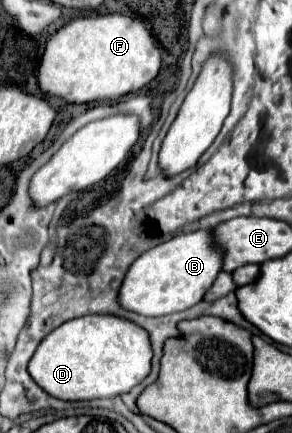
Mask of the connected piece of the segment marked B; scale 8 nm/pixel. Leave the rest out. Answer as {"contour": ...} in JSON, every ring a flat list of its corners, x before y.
{"contour":[[211,230,179,234,147,252,143,252,125,274,119,290,119,304,141,316,165,316,183,312,199,304,221,272,221,248,211,240]]}

